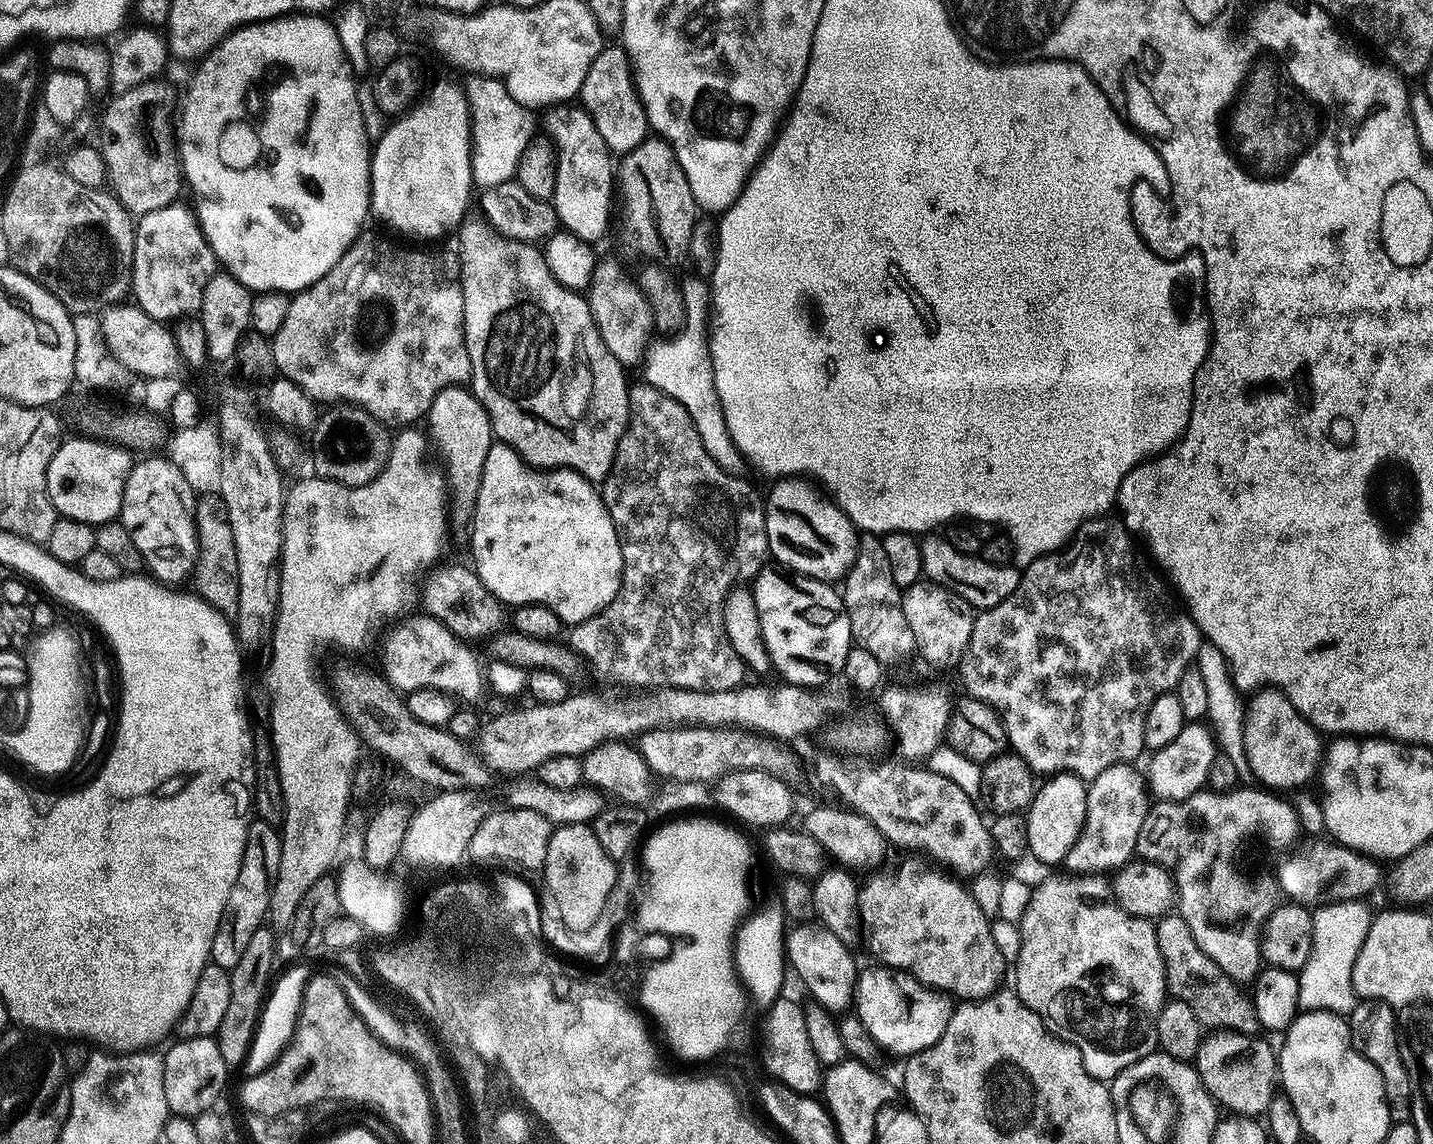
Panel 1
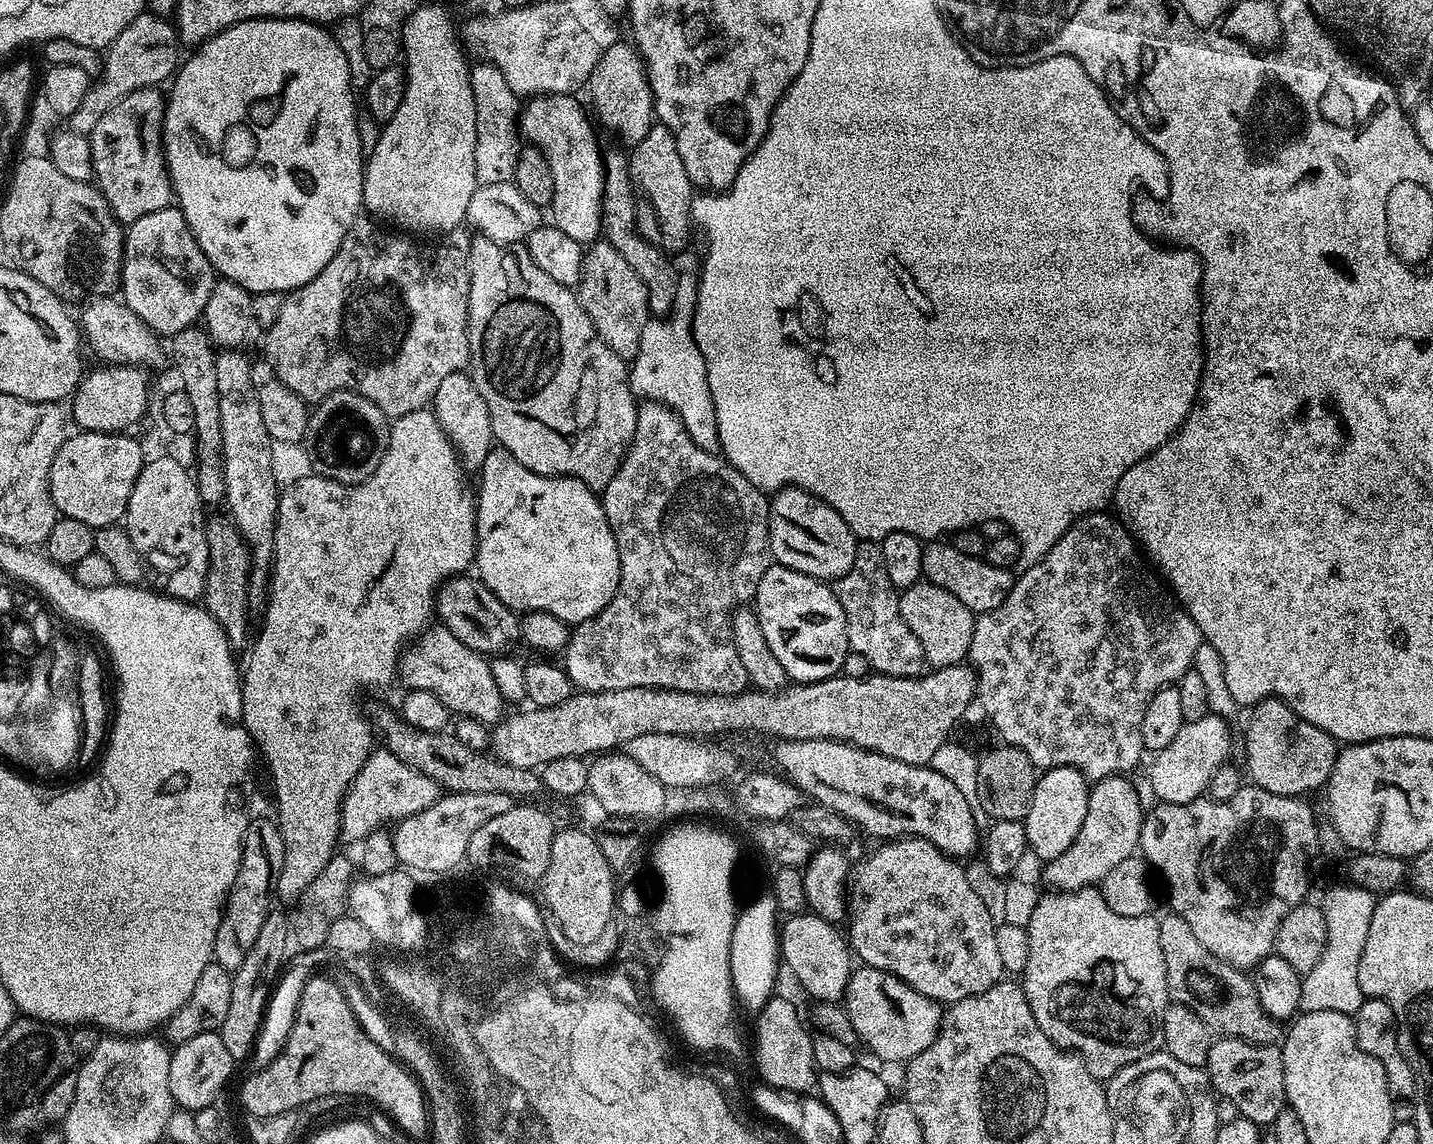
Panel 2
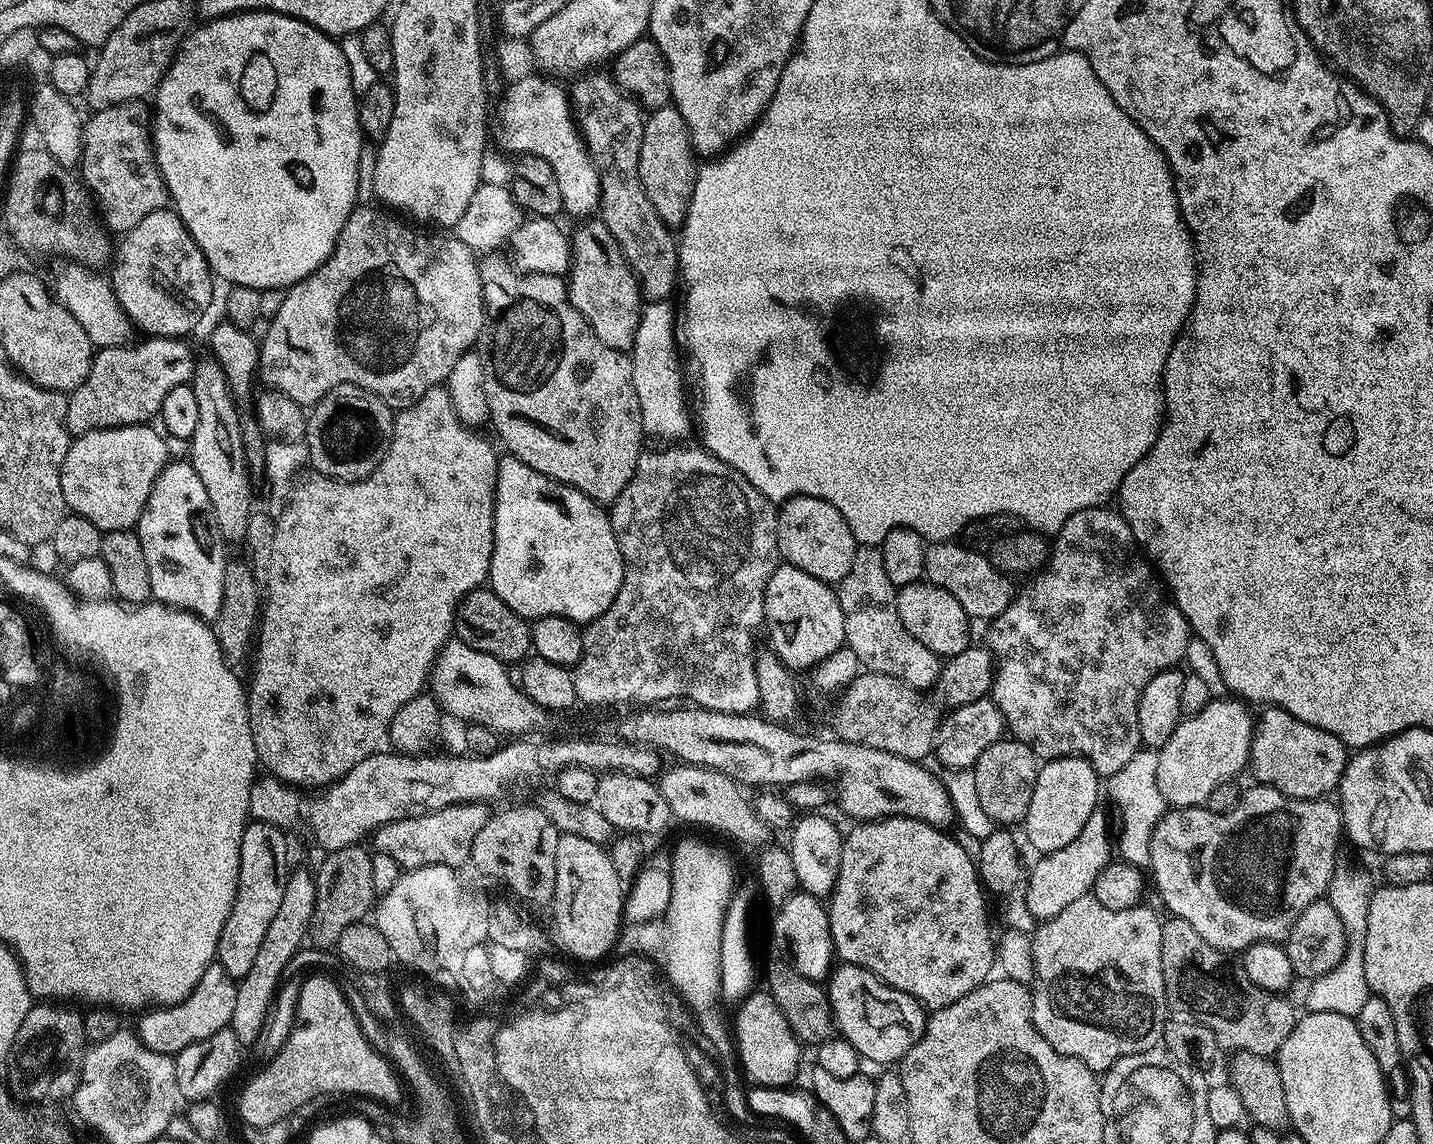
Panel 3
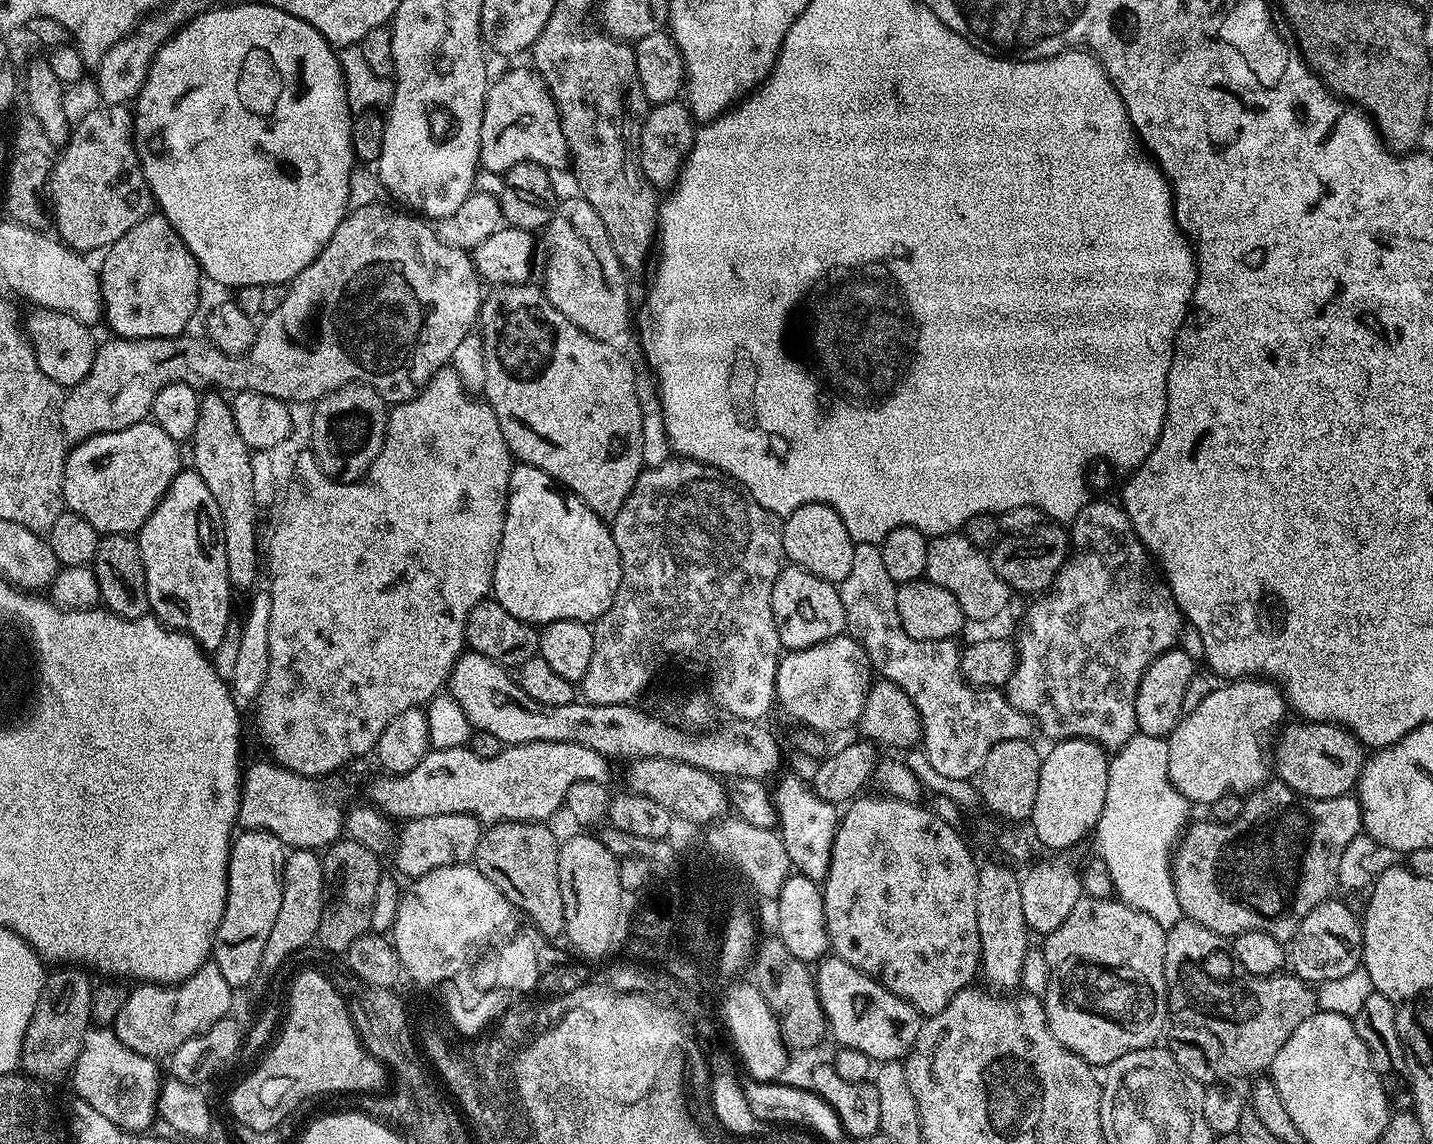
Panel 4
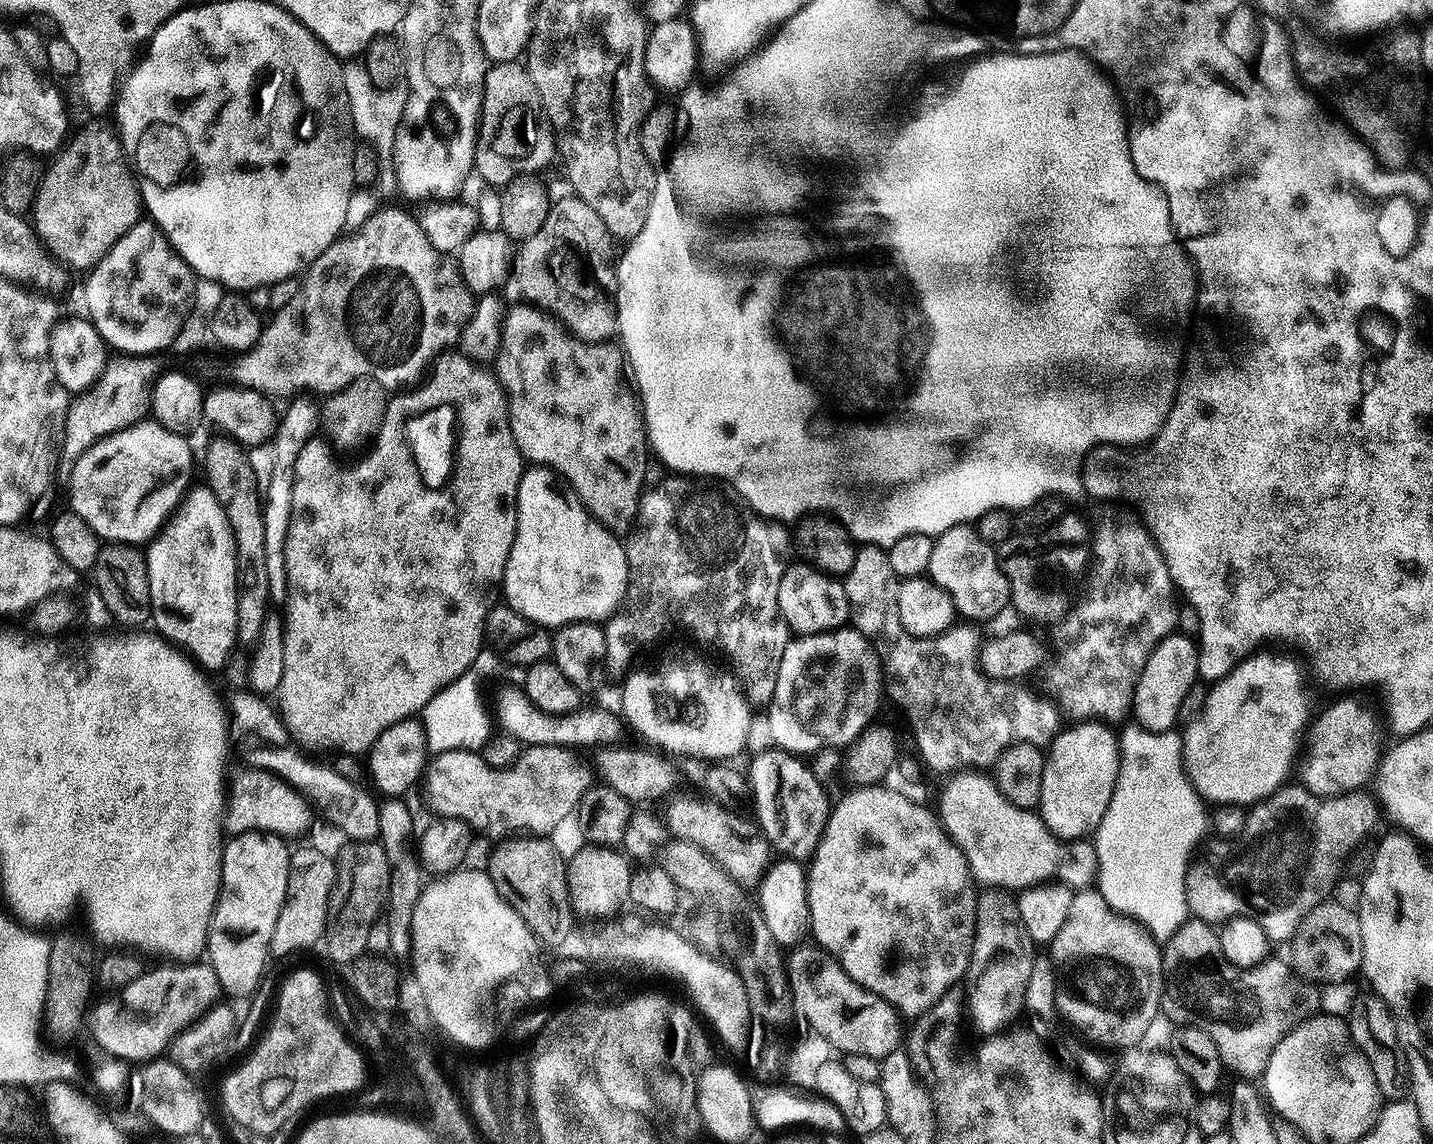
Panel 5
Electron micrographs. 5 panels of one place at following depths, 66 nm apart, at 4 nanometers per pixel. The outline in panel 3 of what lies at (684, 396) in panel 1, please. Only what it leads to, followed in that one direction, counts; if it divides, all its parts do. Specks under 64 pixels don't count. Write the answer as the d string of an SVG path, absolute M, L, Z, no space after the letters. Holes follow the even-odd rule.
M667 299L643 305L630 349L634 394L638 394L644 431L649 437L676 436L688 420L688 408L684 405L684 380L680 377L682 358L678 353L678 308L672 303L671 299Z

